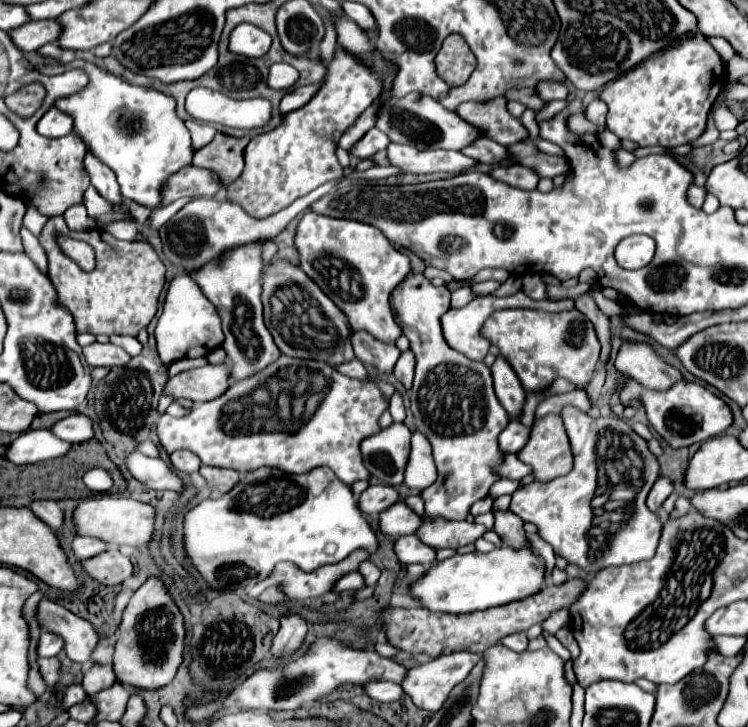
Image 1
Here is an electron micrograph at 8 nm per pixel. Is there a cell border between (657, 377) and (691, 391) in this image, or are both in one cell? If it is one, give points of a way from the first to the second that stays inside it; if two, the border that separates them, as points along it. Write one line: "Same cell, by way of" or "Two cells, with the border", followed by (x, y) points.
Two cells, with the border (631, 379), (640, 382), (643, 388), (664, 392), (666, 389), (671, 389), (675, 384), (682, 382), (686, 377)

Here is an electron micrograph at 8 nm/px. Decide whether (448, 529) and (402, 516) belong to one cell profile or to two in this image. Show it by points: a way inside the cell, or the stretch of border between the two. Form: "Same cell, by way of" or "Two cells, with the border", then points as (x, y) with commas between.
Two cells, with the border (405, 501), (405, 504), (413, 512), (416, 512), (417, 516), (420, 516), (421, 519), (421, 527), (417, 528), (415, 533)

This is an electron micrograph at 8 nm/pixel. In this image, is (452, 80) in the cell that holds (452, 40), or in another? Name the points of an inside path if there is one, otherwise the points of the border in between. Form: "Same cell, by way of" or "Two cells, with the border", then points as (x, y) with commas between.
Same cell, by way of (458, 61)

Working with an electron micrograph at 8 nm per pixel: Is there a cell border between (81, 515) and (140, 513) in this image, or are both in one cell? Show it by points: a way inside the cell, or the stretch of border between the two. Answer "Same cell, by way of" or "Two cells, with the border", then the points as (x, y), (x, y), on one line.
Same cell, by way of (111, 517)

